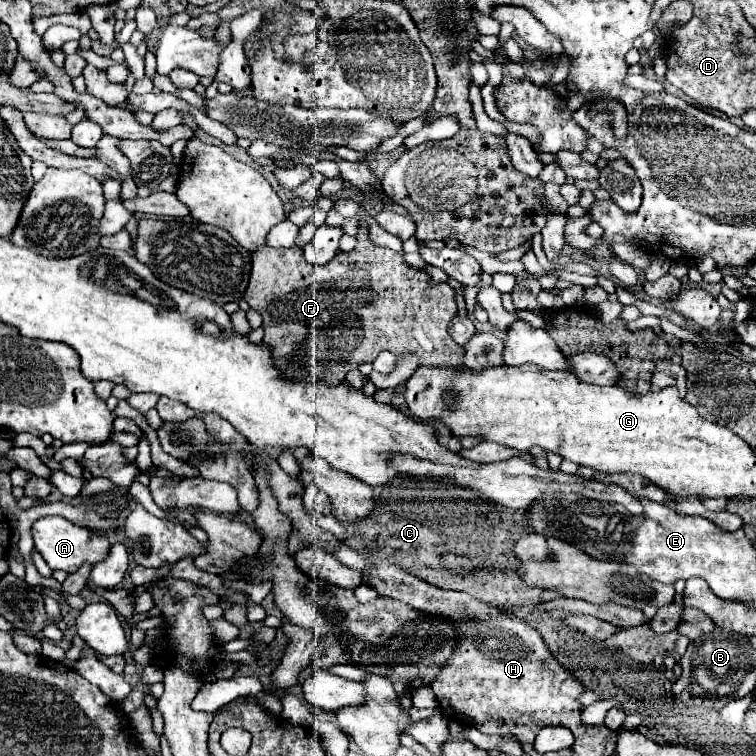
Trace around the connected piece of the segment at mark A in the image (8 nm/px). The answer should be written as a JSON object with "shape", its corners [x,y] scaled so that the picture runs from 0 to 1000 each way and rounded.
{"shape":[[[77,681],[50,687],[42,697],[42,708],[45,708],[48,726],[56,731],[58,742],[66,747],[66,753],[82,753],[87,758],[98,758],[111,745],[127,747],[127,745],[138,742],[138,737],[143,737],[143,726],[148,724],[146,713],[138,705],[98,694],[95,689],[77,684]]]}

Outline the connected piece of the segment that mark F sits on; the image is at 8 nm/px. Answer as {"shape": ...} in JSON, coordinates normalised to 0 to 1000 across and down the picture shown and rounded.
{"shape":[[[476,292],[471,329],[442,340],[426,353],[402,345],[402,335],[392,324],[381,329],[362,329],[354,324],[339,329],[333,335],[333,361],[323,393],[333,409],[347,414],[352,438],[349,454],[360,459],[365,485],[370,485],[384,501],[426,501],[434,509],[447,509],[463,488],[471,488],[474,480],[492,480],[503,464],[516,464],[521,470],[550,467],[553,483],[577,483],[590,488],[614,485],[614,462],[593,443],[593,427],[606,411],[601,382],[593,374],[569,380],[563,358],[540,353],[532,335],[495,324],[481,292]]]}

